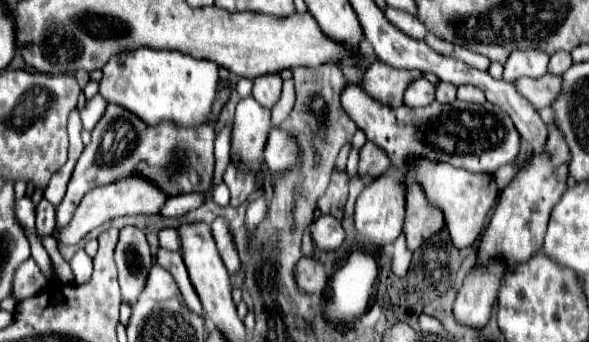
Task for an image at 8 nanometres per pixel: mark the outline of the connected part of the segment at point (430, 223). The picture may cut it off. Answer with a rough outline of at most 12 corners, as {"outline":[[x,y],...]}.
{"outline":[[407,179],[403,233],[411,251],[445,227],[443,211]]}

